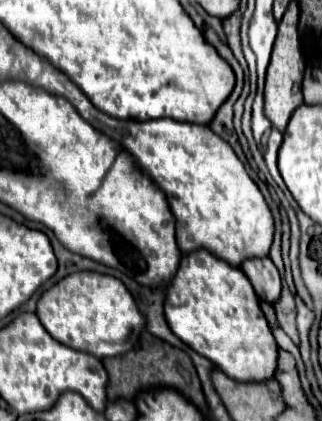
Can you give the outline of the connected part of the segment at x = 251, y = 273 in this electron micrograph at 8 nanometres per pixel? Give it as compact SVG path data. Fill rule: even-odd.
M250 258L242 264L242 272L252 282L260 300L268 304L276 304L282 292L280 274L270 258Z

